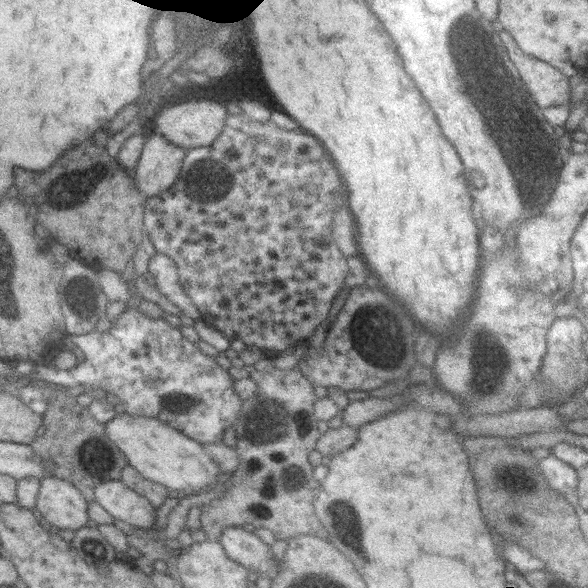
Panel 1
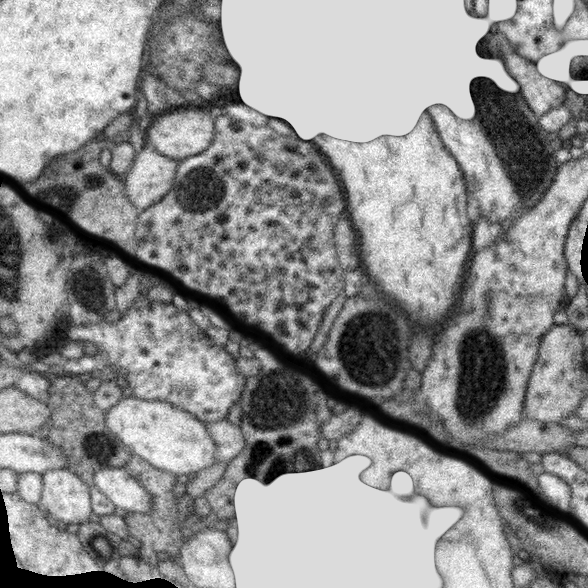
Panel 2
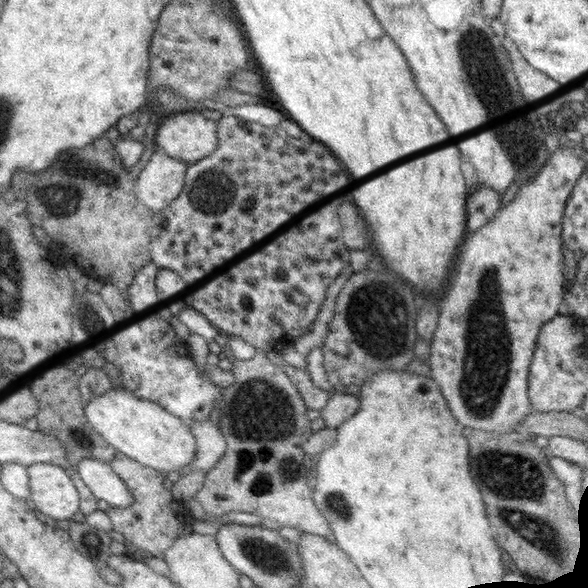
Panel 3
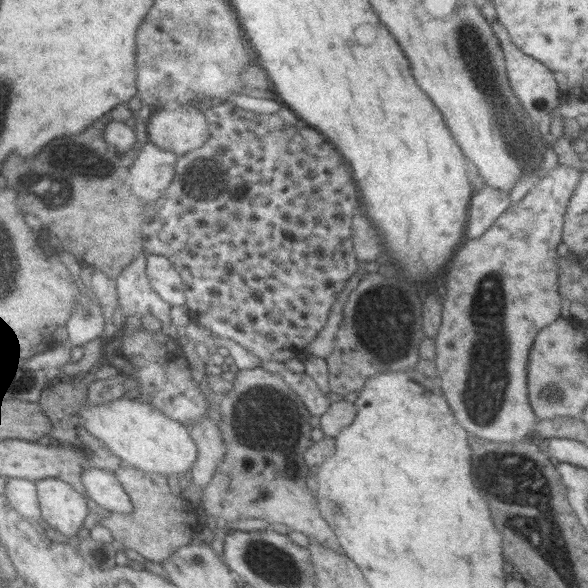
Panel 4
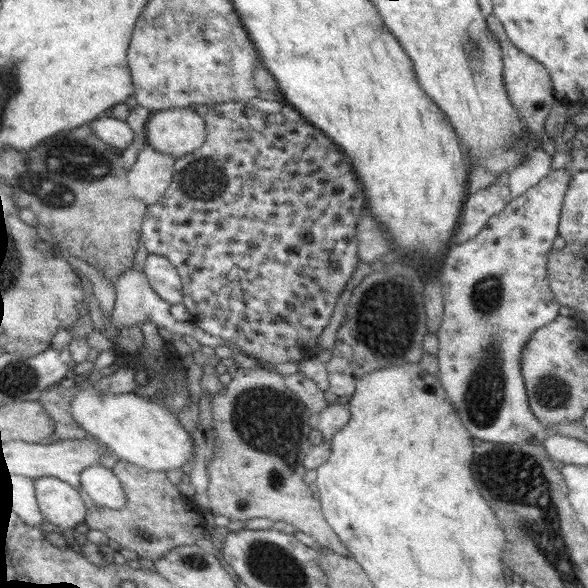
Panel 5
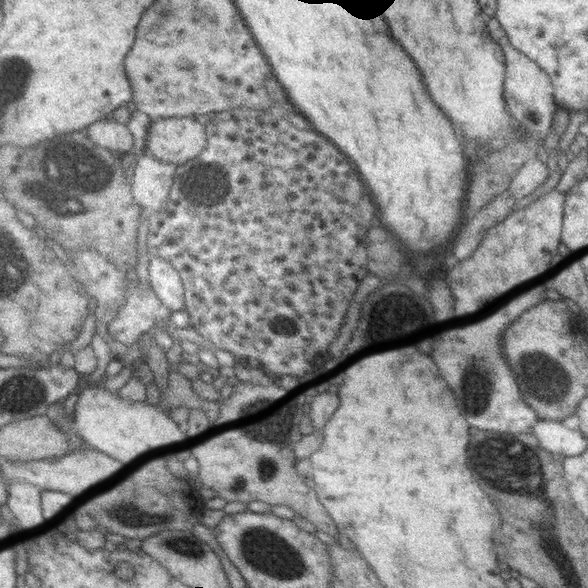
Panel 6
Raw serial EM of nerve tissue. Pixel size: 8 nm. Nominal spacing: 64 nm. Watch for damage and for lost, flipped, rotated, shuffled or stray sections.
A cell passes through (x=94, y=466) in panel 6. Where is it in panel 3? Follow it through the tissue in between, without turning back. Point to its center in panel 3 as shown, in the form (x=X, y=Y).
(x=2, y=442)

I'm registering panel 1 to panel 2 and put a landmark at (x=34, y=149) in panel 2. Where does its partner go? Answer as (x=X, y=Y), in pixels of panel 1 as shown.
(x=42, y=135)

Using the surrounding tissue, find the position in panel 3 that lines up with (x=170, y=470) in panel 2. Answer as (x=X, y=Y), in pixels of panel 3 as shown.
(x=157, y=472)

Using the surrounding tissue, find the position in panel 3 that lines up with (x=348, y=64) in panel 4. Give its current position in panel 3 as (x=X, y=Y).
(x=354, y=75)

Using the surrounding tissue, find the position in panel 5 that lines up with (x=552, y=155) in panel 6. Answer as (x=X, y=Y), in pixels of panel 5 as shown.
(x=547, y=146)

